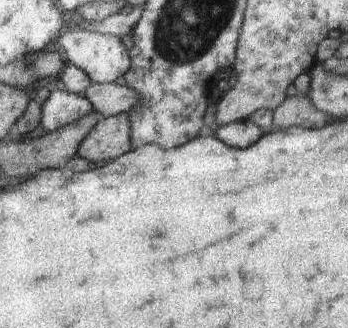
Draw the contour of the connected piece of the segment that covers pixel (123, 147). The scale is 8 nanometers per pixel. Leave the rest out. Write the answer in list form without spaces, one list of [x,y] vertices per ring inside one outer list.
[[[127,114],[102,117],[91,135],[82,143],[79,156],[90,162],[117,160],[131,153],[134,145],[133,125]]]

